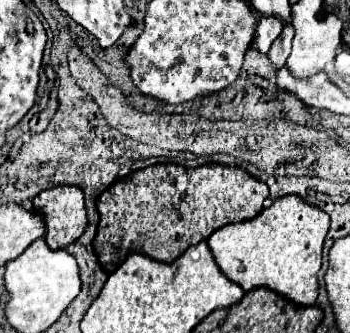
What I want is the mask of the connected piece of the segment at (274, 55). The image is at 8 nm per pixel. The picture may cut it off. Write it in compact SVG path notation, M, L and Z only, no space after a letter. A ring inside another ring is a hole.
M290 25L290 27L284 27L284 29L282 29L282 35L272 43L272 47L270 47L270 51L268 51L268 59L270 59L270 63L272 63L276 69L284 67L284 63L286 63L286 59L288 59L288 55L290 55L292 37L294 37L294 29L292 29L292 25Z

